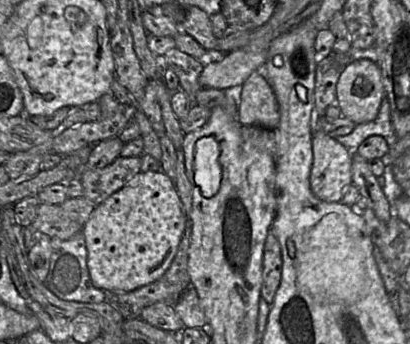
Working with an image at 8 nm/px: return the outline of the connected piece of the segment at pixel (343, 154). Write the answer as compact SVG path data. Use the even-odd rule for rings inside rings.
M313 131L310 187L317 198L341 202L345 189L352 184L352 151L323 131Z

